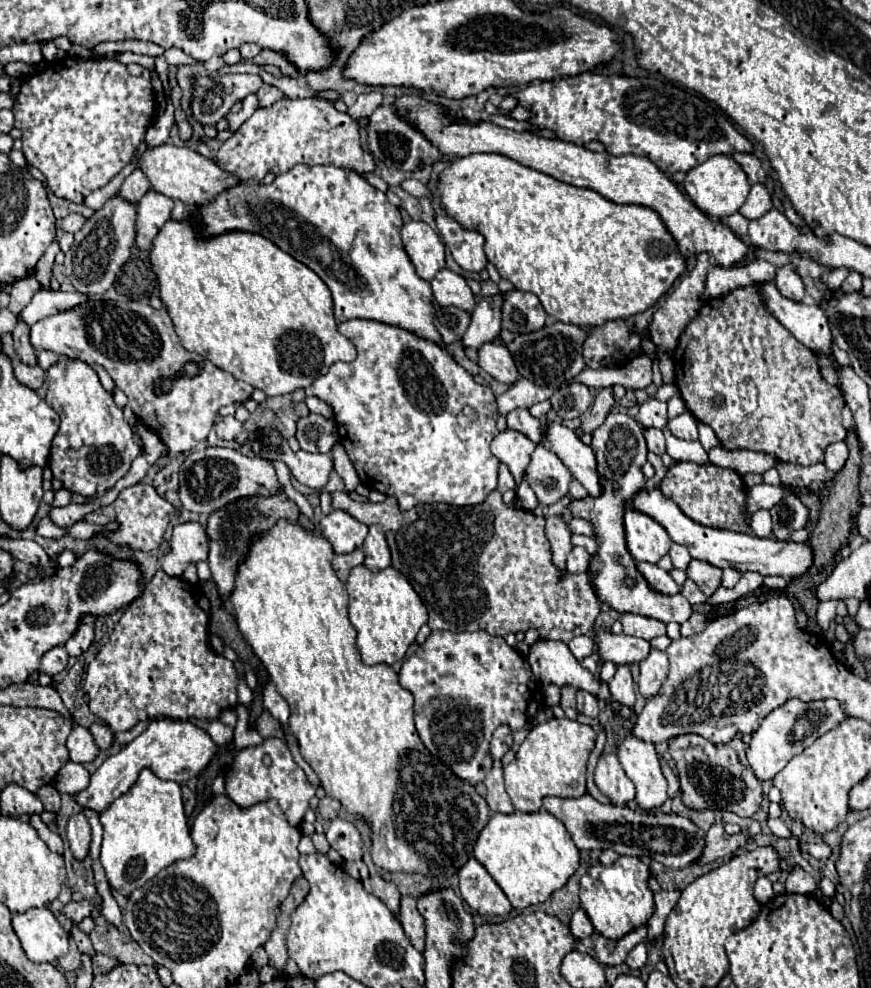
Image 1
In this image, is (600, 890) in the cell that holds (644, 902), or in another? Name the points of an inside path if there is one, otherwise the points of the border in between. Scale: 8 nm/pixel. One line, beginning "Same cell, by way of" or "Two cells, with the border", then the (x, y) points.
Same cell, by way of (641, 905), (613, 908)

